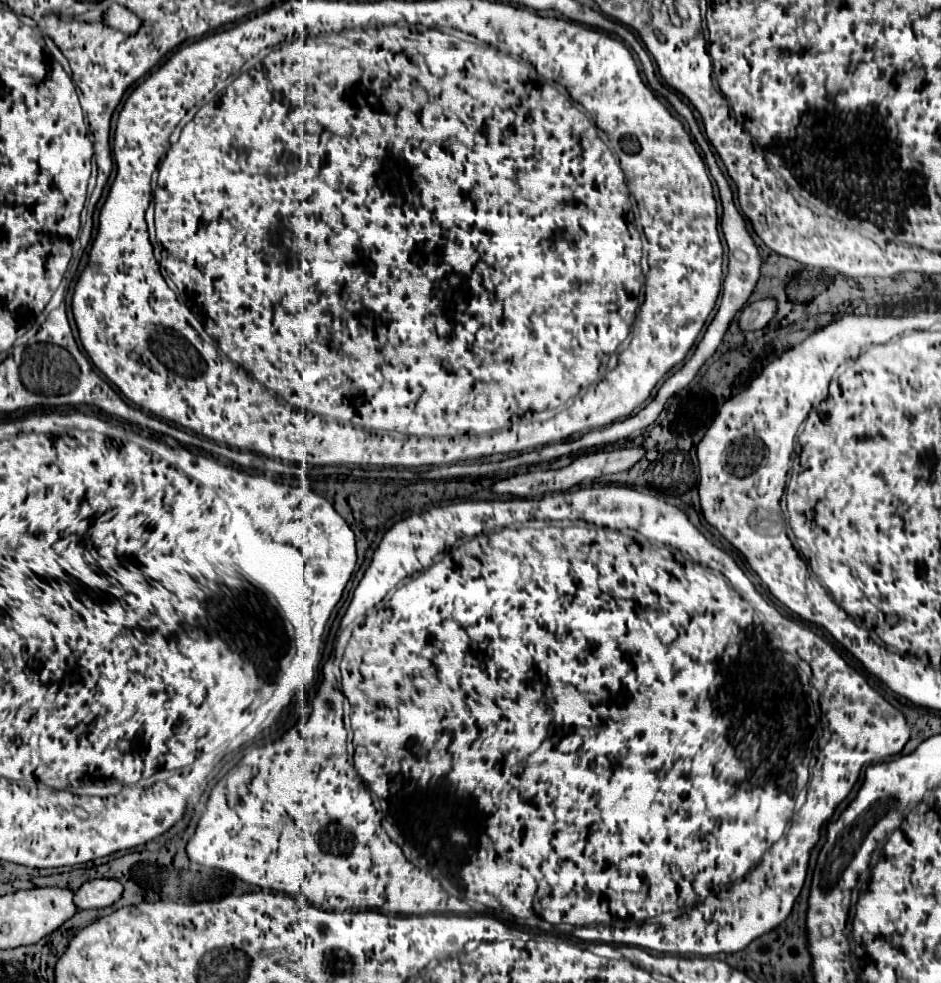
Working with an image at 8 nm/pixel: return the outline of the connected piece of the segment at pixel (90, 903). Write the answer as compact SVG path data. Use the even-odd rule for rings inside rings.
M89 880L75 890L75 906L79 910L87 908L107 908L117 902L123 894L123 886L117 880Z

